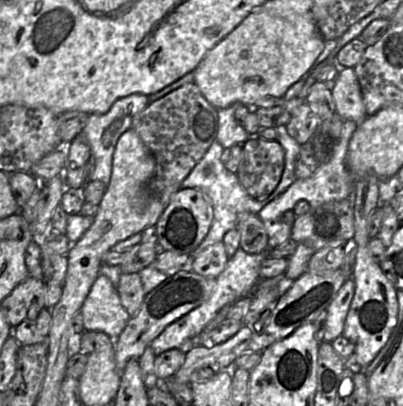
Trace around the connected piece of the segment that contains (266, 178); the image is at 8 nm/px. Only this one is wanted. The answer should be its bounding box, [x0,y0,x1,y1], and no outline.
[237,137,285,198]

